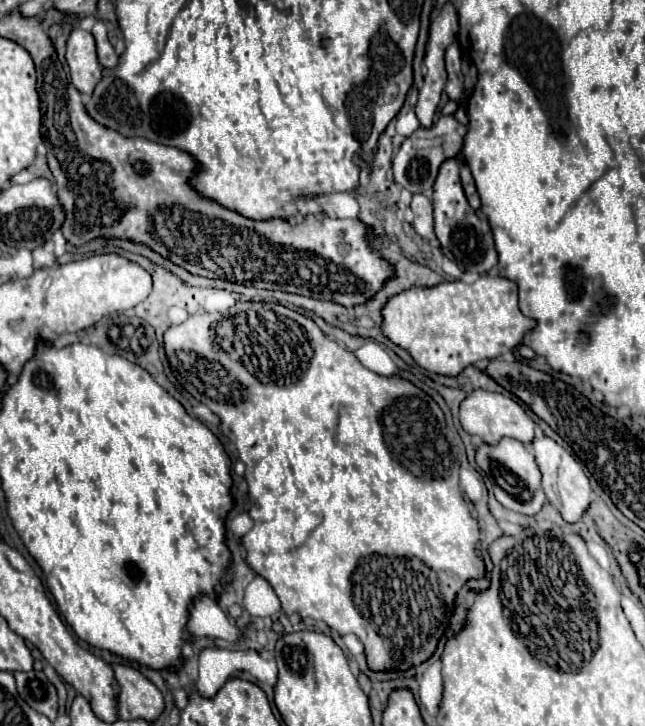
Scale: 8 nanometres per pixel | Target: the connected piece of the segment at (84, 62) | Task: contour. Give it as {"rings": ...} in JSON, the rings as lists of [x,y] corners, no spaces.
{"rings":[[[74,29],[66,45],[66,61],[72,71],[72,85],[84,93],[92,95],[94,87],[102,79],[102,65],[96,57],[96,43],[92,33]]]}

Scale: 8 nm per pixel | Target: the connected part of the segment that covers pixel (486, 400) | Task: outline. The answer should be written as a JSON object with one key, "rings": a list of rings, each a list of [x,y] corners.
{"rings":[[[476,389],[472,391],[460,405],[460,425],[466,433],[480,437],[486,445],[496,445],[502,437],[518,439],[524,445],[530,445],[536,437],[536,423],[528,417],[524,407],[514,401],[512,397],[506,397],[502,393],[490,393]]]}

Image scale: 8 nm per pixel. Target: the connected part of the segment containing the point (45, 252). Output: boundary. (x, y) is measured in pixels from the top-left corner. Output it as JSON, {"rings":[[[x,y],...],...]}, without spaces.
{"rings":[[[46,241],[44,245],[36,247],[32,251],[32,257],[34,257],[34,267],[40,269],[40,267],[52,267],[56,263],[56,257],[54,257],[54,241]]]}

